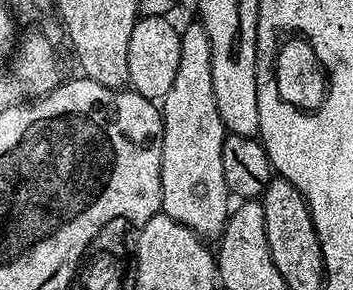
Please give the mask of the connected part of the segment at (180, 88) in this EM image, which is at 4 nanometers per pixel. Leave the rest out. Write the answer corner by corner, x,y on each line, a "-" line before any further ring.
192,22
182,29
181,62
177,62
177,78
169,86
169,94
161,101
163,113
163,157
161,158
161,194
163,195
162,215
181,222
204,242
218,241
227,224
229,193
223,169
223,138
225,129
221,114
217,114
217,98
213,98
213,54
209,34
205,34
203,25

